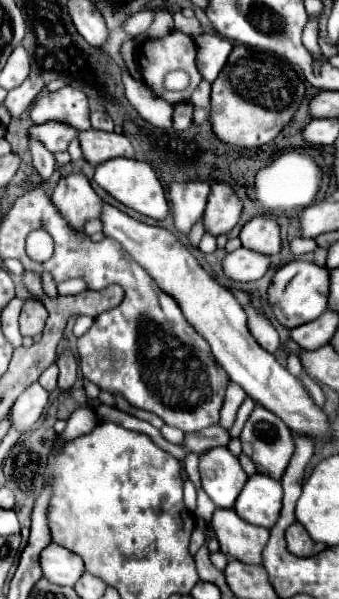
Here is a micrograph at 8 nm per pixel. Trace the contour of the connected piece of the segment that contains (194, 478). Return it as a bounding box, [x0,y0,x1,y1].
[184,453,200,487]

